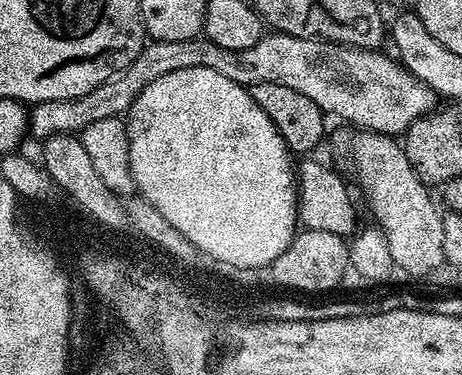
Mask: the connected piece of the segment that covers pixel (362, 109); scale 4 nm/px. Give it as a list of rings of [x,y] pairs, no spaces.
[[[265,33],[250,49],[241,51],[227,51],[220,45],[214,45],[209,39],[197,37],[190,41],[158,41],[153,39],[145,42],[143,49],[130,61],[126,69],[116,75],[111,75],[98,89],[90,89],[90,93],[82,93],[77,99],[63,99],[62,101],[42,101],[35,104],[28,111],[29,136],[45,141],[58,134],[70,135],[86,129],[86,125],[94,121],[102,121],[106,117],[123,116],[132,108],[132,103],[142,93],[150,81],[158,81],[158,77],[166,77],[166,73],[174,73],[177,69],[214,69],[214,73],[222,73],[230,77],[230,81],[238,81],[243,87],[251,89],[256,83],[273,83],[274,85],[290,85],[290,89],[298,89],[314,105],[323,109],[325,116],[337,115],[340,119],[352,123],[353,128],[366,131],[376,131],[379,135],[403,136],[414,121],[420,116],[429,115],[438,107],[438,97],[418,77],[414,77],[404,68],[404,64],[397,61],[391,54],[383,55],[380,49],[365,49],[362,47],[347,47],[341,43],[327,43],[325,39],[303,39],[293,35],[279,33]]]

